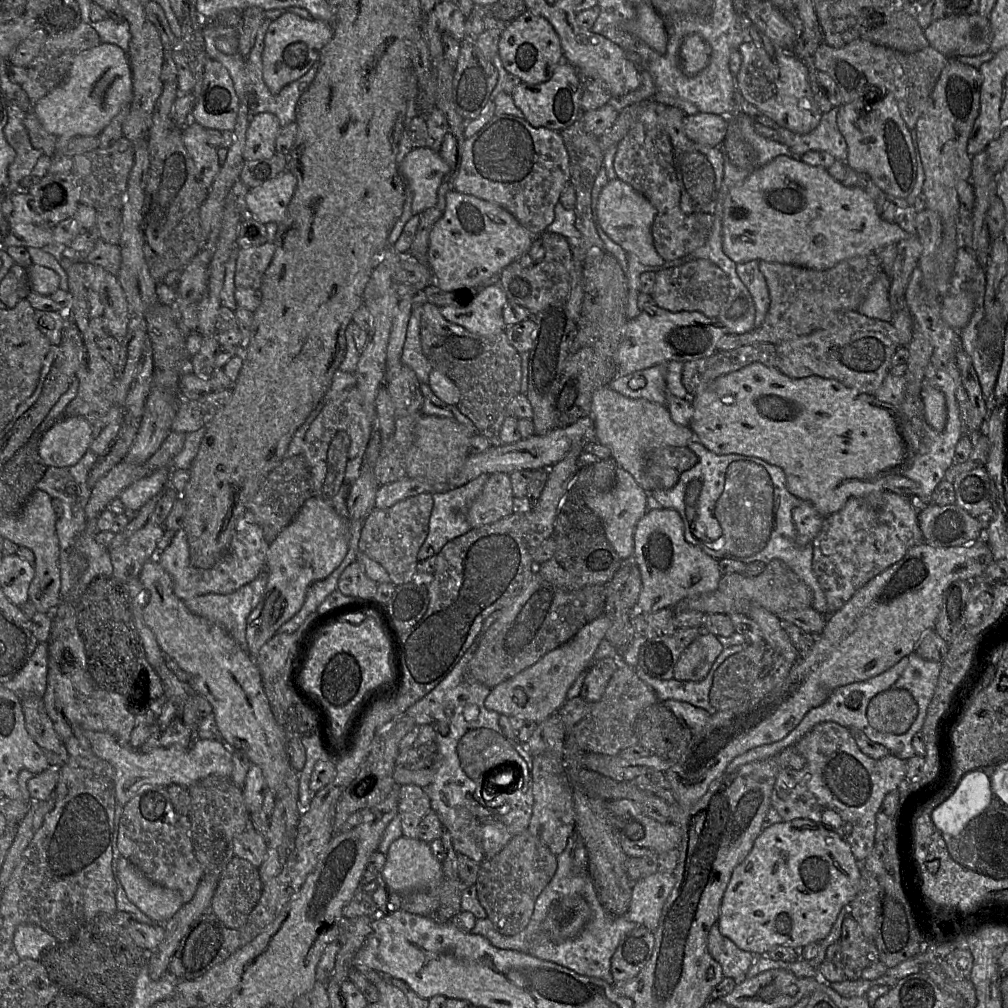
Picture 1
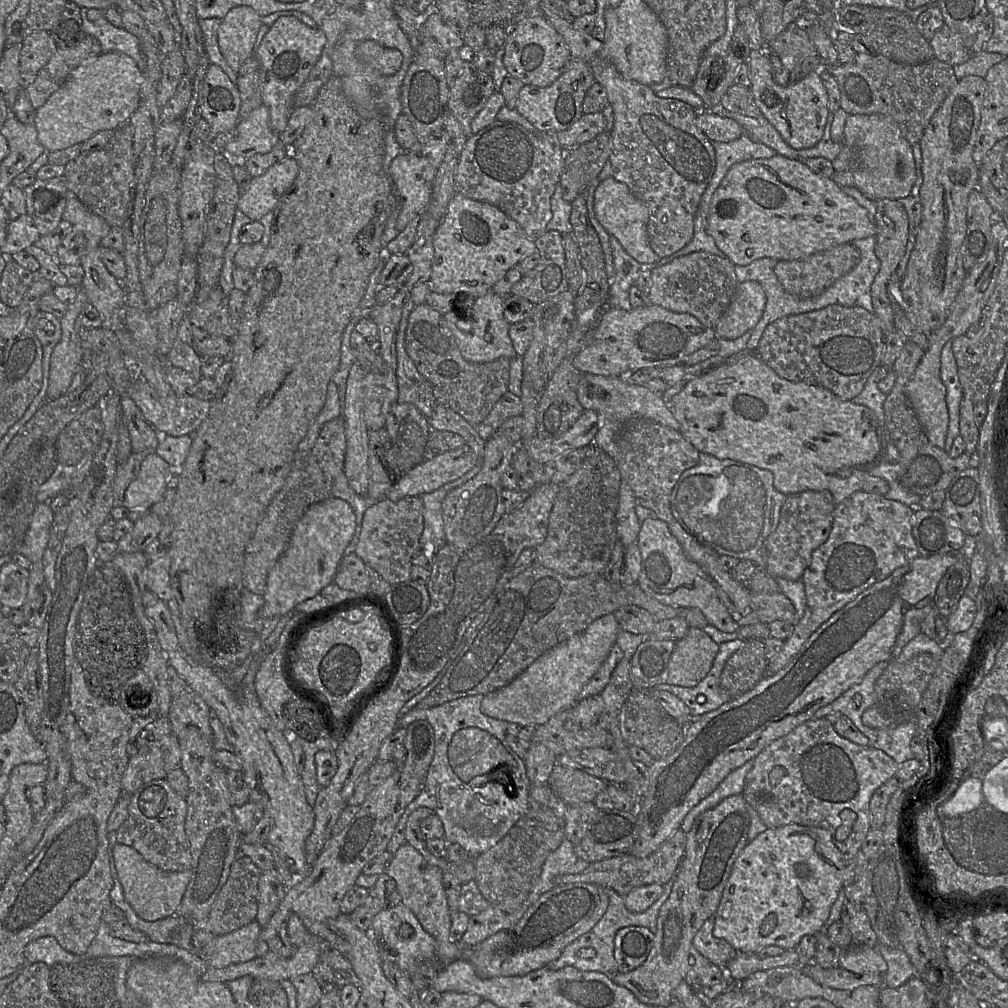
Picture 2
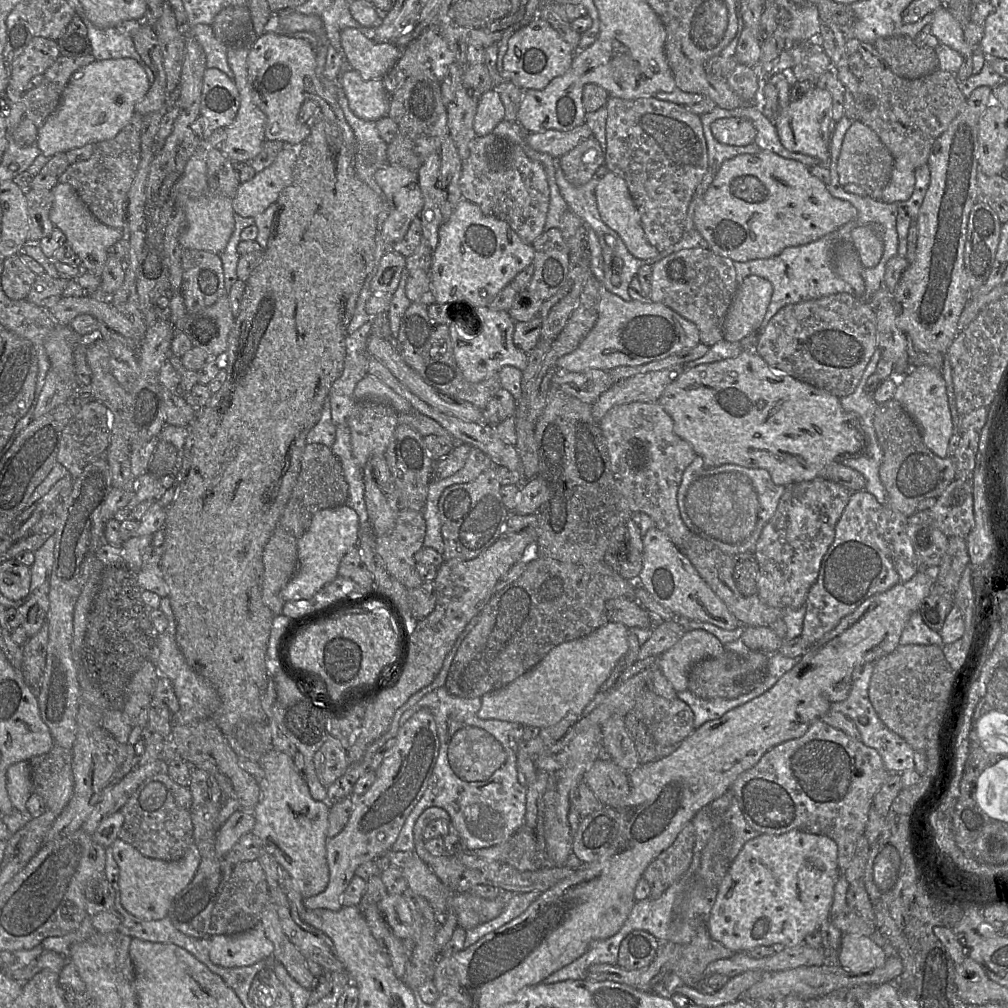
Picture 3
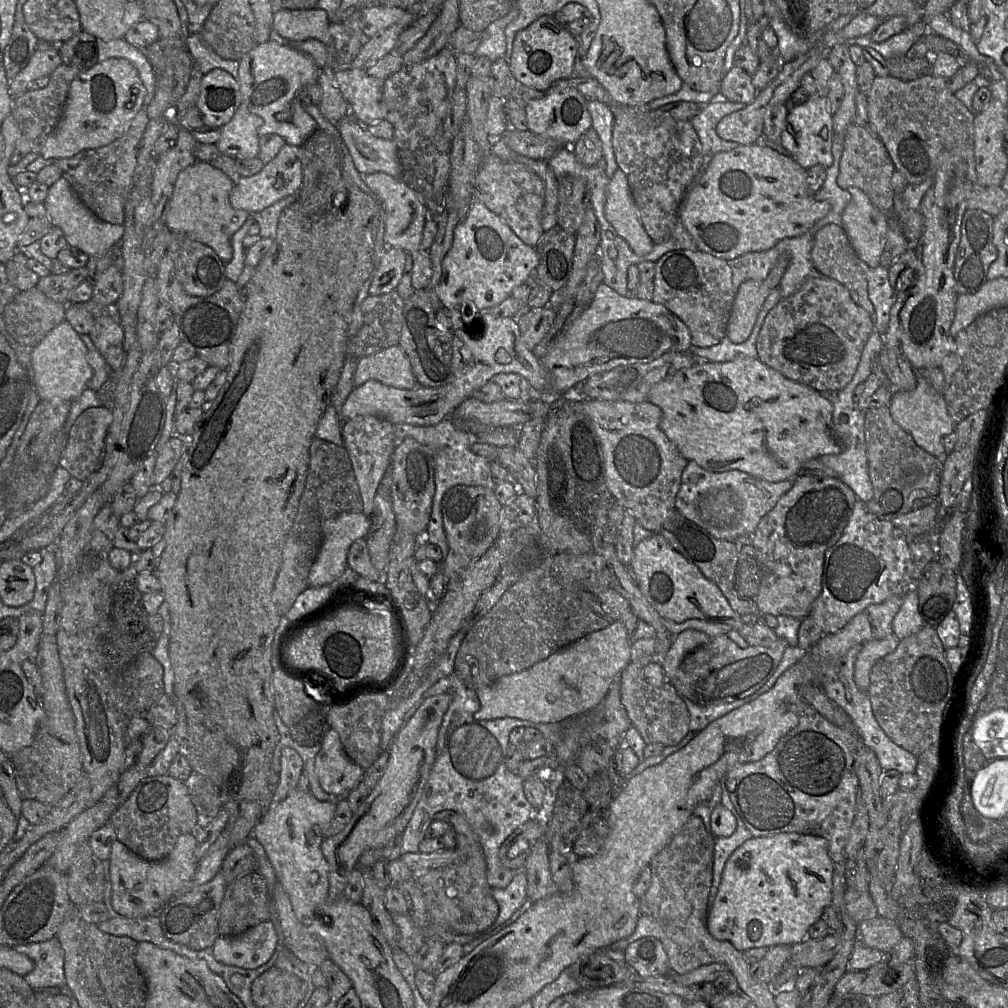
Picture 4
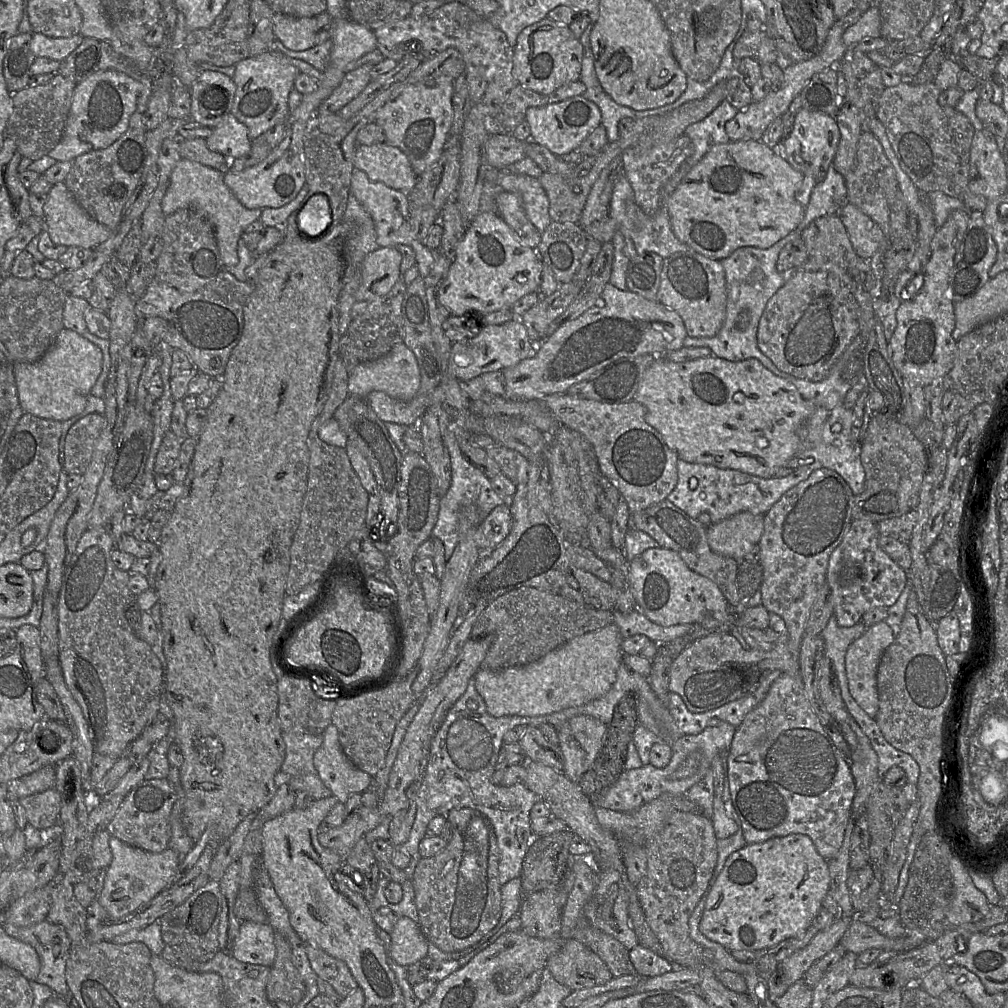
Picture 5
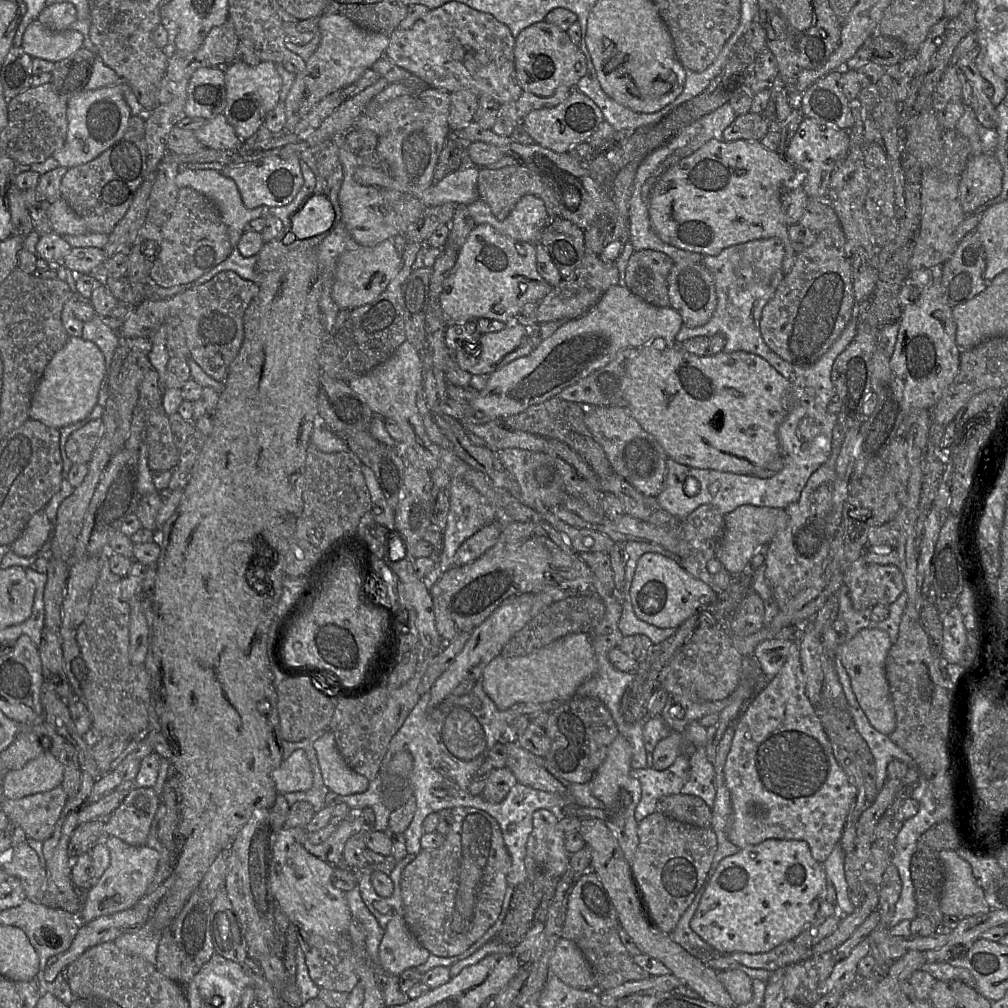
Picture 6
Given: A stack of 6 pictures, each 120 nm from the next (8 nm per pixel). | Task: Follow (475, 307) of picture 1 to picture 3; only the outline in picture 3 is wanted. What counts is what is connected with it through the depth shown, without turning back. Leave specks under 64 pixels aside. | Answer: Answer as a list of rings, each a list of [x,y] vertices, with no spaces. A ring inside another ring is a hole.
[[[488,306],[478,307],[476,318],[469,322],[461,316],[459,324],[449,325],[452,347],[456,362],[464,378],[470,383],[479,383],[499,373],[505,366],[513,366],[523,371],[528,362],[528,354],[519,350],[513,342],[515,322],[507,311],[495,311]]]

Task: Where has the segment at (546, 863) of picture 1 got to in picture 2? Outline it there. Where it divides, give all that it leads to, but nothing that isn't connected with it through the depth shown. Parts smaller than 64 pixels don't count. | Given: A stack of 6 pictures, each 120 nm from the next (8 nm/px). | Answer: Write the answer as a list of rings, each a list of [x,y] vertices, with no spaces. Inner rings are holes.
[[[531,804],[527,813],[494,847],[474,858],[476,882],[491,906],[506,913],[517,910],[527,899],[548,855],[566,838],[565,820],[554,810]]]

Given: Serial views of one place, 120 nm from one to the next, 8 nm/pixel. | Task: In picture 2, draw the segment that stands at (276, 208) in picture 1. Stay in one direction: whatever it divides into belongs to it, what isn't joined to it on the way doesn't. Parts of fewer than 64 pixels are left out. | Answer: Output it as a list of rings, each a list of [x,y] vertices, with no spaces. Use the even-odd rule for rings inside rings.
[[[291,154],[272,165],[263,175],[251,179],[240,195],[237,208],[253,221],[273,211],[281,197],[292,187],[298,163]]]

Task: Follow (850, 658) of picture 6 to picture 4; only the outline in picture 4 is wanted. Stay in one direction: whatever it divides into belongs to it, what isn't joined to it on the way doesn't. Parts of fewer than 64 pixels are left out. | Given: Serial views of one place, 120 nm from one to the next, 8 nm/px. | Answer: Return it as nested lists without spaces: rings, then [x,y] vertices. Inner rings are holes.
[[[894,633],[878,640],[870,640],[862,644],[854,665],[854,681],[857,687],[868,693],[870,673],[873,666],[884,656],[892,653],[900,640]]]

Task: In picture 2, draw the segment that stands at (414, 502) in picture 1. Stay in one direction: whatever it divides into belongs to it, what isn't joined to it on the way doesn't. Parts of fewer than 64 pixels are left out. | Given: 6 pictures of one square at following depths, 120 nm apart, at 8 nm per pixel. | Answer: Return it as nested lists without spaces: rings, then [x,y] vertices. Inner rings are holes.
[[[408,496],[398,501],[385,497],[370,502],[363,516],[355,553],[390,584],[411,580],[412,559],[418,551],[424,530],[423,512],[424,507],[420,496]]]

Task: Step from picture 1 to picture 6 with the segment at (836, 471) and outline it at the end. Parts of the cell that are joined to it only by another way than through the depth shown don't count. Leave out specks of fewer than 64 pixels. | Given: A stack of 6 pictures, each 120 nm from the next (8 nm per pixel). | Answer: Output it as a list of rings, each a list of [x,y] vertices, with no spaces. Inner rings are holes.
[[[644,345],[637,349],[635,356],[627,361],[626,387],[624,391],[625,406],[630,410],[633,418],[649,434],[655,437],[662,446],[669,459],[675,462],[698,469],[712,469],[719,472],[728,472],[741,475],[753,475],[756,471],[780,457],[780,446],[777,429],[785,418],[783,396],[789,387],[789,382],[779,374],[765,359],[758,355],[744,351],[726,353],[721,351],[711,356],[696,356],[686,352],[680,345],[660,350],[653,345]]]

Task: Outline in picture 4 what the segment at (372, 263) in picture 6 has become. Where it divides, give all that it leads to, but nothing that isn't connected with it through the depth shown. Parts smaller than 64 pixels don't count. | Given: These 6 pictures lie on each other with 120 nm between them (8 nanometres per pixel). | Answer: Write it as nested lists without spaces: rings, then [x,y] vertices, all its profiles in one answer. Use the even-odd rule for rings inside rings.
[[[401,248],[386,251],[369,287],[369,295],[382,296],[395,290],[403,274],[405,260],[406,253]]]

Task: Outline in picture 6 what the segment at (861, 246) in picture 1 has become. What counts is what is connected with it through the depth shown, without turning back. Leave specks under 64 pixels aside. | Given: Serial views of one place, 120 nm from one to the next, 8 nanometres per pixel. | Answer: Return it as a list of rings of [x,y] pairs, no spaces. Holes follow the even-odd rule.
[[[710,140],[671,166],[655,183],[648,206],[651,226],[663,242],[704,256],[717,256],[726,248],[753,240],[780,238],[780,235],[788,234],[781,196],[784,189],[796,189],[803,181],[789,161],[764,147],[760,141]]]

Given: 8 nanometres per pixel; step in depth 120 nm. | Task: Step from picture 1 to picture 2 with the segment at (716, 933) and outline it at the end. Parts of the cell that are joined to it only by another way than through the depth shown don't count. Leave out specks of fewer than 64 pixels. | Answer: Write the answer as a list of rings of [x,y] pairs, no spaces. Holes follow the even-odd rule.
[[[715,914],[703,923],[693,938],[694,948],[716,966],[725,970],[727,963],[738,953],[727,941],[713,935]]]

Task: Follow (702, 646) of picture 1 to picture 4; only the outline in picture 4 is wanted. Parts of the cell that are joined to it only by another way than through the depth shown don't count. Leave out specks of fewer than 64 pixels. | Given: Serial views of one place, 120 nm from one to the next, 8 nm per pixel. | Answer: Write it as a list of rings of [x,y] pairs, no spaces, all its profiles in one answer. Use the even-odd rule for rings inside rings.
[[[687,629],[679,633],[674,638],[665,656],[659,661],[665,672],[666,680],[670,682],[676,675],[684,658],[701,645],[707,643],[710,638],[706,633],[695,629]]]

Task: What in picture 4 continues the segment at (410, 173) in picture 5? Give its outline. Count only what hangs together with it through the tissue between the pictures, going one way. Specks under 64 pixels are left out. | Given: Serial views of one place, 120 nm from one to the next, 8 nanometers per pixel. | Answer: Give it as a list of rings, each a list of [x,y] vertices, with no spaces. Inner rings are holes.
[[[350,114],[336,126],[359,173],[383,172],[401,179],[402,167],[393,139],[375,137]]]

